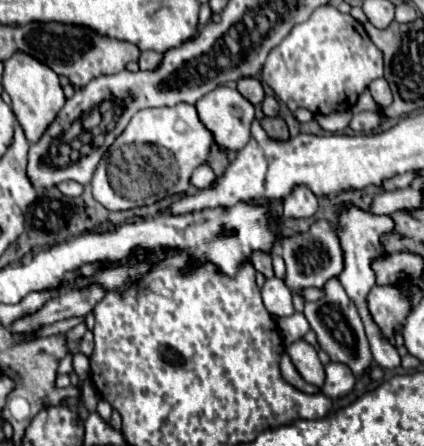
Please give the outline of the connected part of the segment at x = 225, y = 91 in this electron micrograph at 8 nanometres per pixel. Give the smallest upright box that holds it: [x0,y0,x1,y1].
[196,86,254,150]

